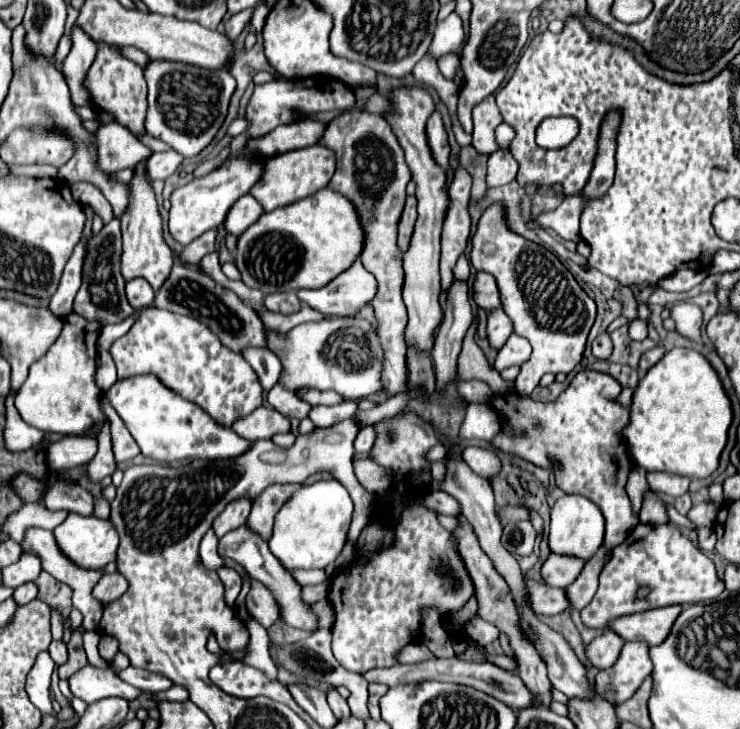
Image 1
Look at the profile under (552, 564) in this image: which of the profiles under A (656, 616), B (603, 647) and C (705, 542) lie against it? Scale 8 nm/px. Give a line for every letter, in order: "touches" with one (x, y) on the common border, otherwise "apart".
A: apart
B: apart
C: apart

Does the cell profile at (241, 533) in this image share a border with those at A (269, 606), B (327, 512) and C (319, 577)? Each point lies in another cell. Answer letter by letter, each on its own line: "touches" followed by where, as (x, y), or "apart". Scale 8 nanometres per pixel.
A: touches (267, 590)
B: touches (277, 557)
C: touches (295, 579)

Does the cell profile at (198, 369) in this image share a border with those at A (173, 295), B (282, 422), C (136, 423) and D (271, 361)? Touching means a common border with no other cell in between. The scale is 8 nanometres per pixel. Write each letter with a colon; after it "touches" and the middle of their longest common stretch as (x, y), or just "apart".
A: touches (202, 323)
B: touches (245, 415)
C: touches (179, 395)
D: touches (253, 370)

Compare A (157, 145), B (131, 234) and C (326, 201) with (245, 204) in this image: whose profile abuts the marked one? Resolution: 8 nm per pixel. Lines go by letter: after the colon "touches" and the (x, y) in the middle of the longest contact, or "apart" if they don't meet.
A: apart
B: apart
C: touches (250, 224)

